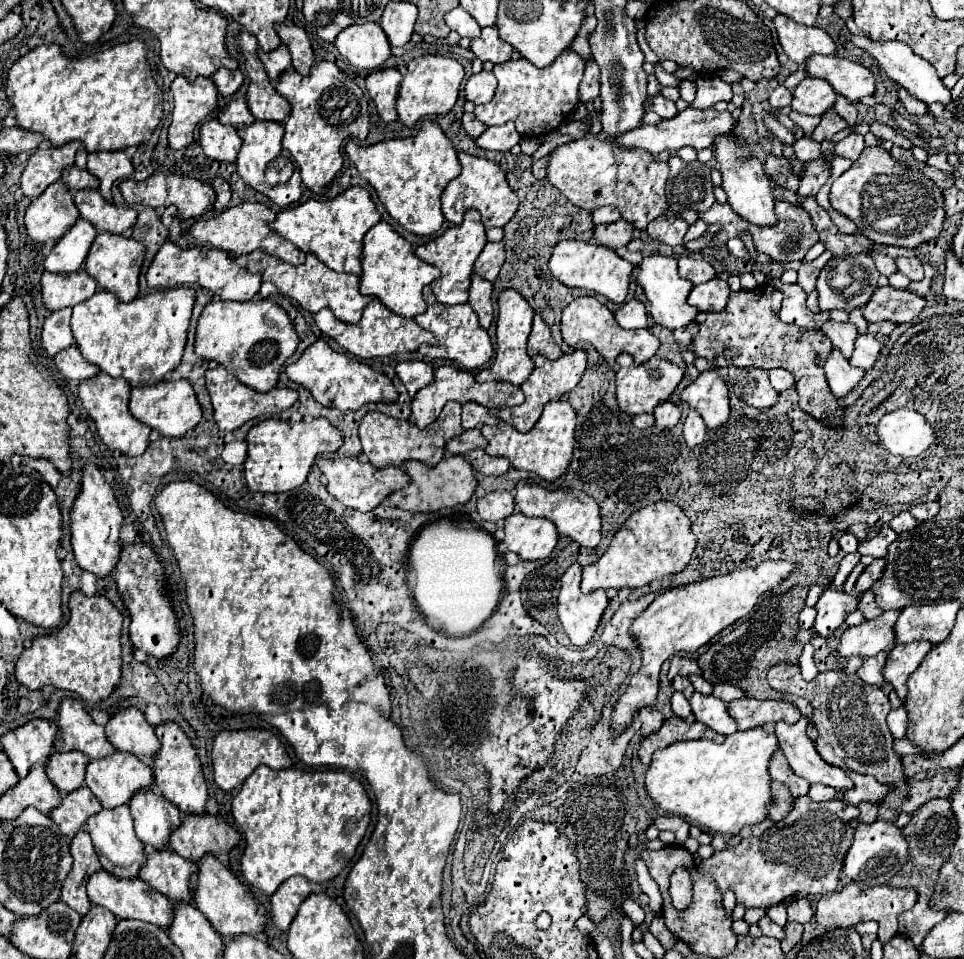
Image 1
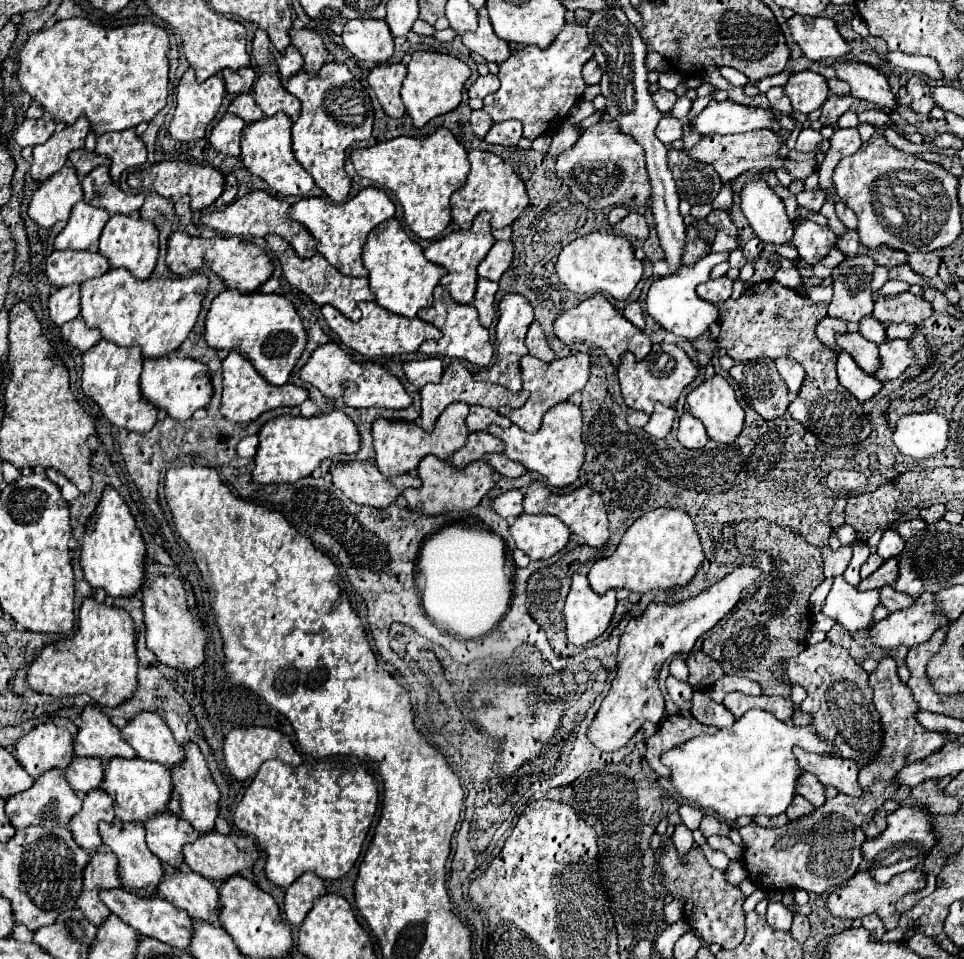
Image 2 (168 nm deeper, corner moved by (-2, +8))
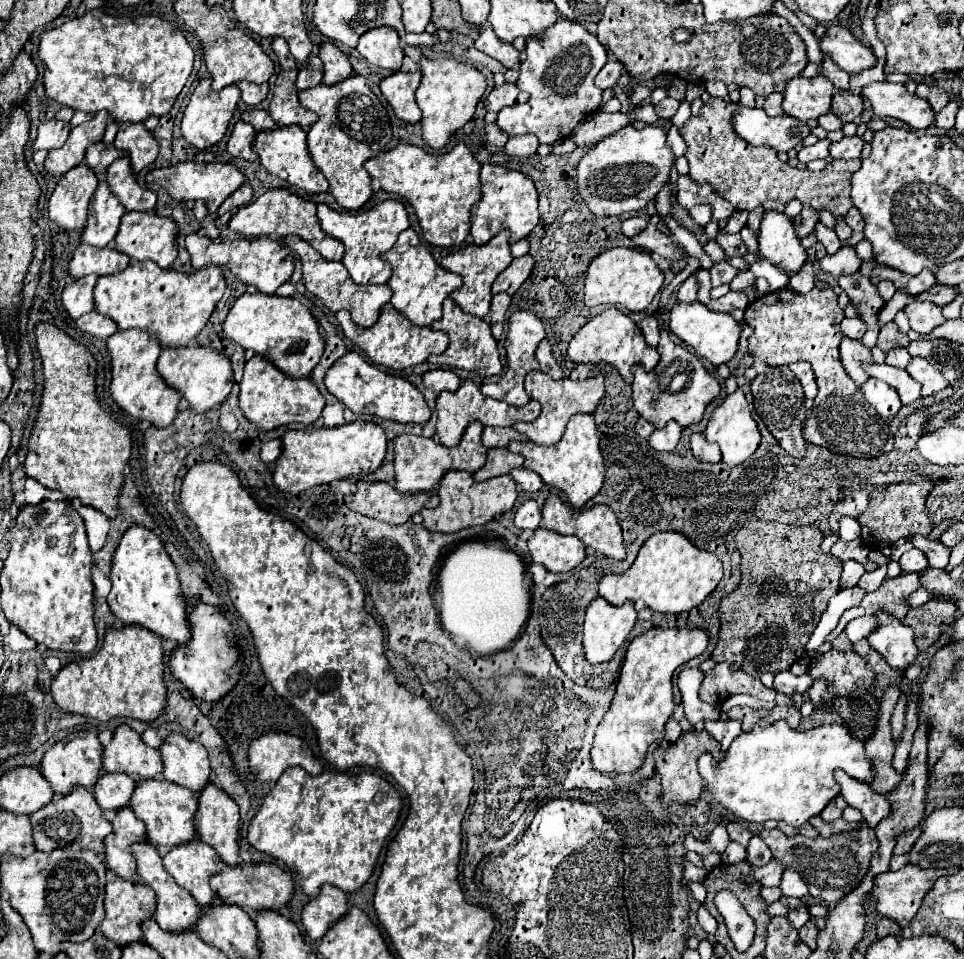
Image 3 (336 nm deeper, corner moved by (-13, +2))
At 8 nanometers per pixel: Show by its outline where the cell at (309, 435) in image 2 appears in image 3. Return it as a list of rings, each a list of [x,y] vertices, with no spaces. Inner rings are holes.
[[[350,422],[336,428],[318,430],[288,430],[282,436],[284,450],[276,460],[274,484],[280,492],[300,494],[308,488],[330,484],[334,480],[348,480],[372,474],[380,468],[386,456],[386,434],[374,422]]]

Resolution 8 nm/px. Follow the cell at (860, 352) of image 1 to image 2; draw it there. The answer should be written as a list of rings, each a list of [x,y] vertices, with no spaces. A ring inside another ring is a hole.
[[[895,338],[895,340],[885,340],[879,346],[879,368],[877,368],[877,378],[883,380],[893,380],[905,372],[905,368],[911,364],[911,352],[905,340]]]

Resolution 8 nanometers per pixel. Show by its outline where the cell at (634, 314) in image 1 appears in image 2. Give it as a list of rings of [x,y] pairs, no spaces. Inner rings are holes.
[[[629,302],[623,310],[623,316],[635,324],[637,328],[643,328],[645,326],[645,318],[643,318],[643,310],[641,310],[641,304],[639,302]]]

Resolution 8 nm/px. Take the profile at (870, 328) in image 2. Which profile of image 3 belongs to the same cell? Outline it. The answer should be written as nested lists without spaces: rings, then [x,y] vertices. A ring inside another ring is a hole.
[[[890,350],[886,354],[886,364],[894,366],[894,368],[900,368],[900,370],[906,370],[910,360],[912,360],[912,356],[908,354],[908,350]]]

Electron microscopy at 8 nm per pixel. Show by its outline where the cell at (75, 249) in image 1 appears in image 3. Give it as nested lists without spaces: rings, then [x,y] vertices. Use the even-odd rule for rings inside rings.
[[[102,178],[90,202],[90,212],[88,212],[88,222],[82,234],[82,242],[96,248],[104,248],[112,244],[124,212],[126,208],[110,192],[106,178]]]

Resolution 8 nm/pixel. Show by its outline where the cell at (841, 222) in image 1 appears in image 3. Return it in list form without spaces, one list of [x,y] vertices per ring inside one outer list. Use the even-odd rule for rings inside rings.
[[[850,208],[850,210],[848,210],[848,214],[844,216],[844,220],[846,220],[846,224],[848,224],[854,232],[862,232],[862,230],[864,230],[864,220],[862,220],[860,210]]]

